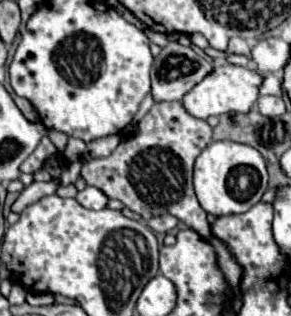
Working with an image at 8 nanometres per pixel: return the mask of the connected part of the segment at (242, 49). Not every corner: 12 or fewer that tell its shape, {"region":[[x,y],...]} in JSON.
{"region":[[241,37],[229,39],[229,53],[249,55],[249,45]]}

